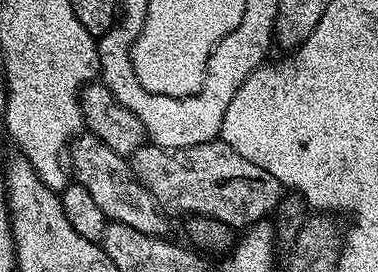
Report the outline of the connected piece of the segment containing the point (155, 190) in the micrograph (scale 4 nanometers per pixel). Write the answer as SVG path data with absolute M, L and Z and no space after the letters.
M220 140L178 150L146 144L131 156L131 165L133 175L155 196L166 215L214 218L234 228L248 228L268 219L283 193L281 182L271 172L243 160L235 148Z

